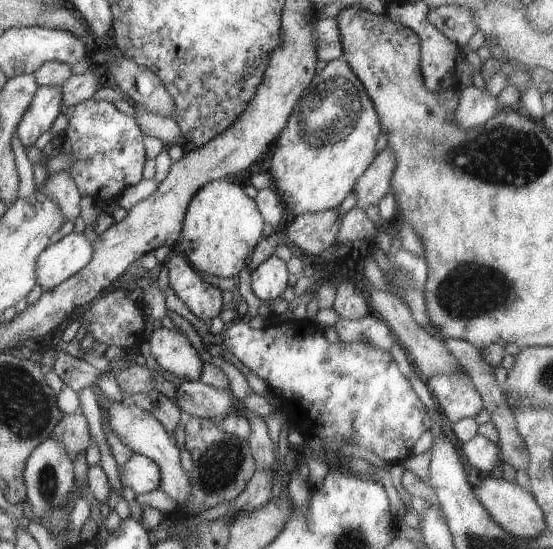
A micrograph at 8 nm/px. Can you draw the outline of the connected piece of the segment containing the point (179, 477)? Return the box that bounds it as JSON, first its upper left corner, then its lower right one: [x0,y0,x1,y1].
[110,401,191,506]

